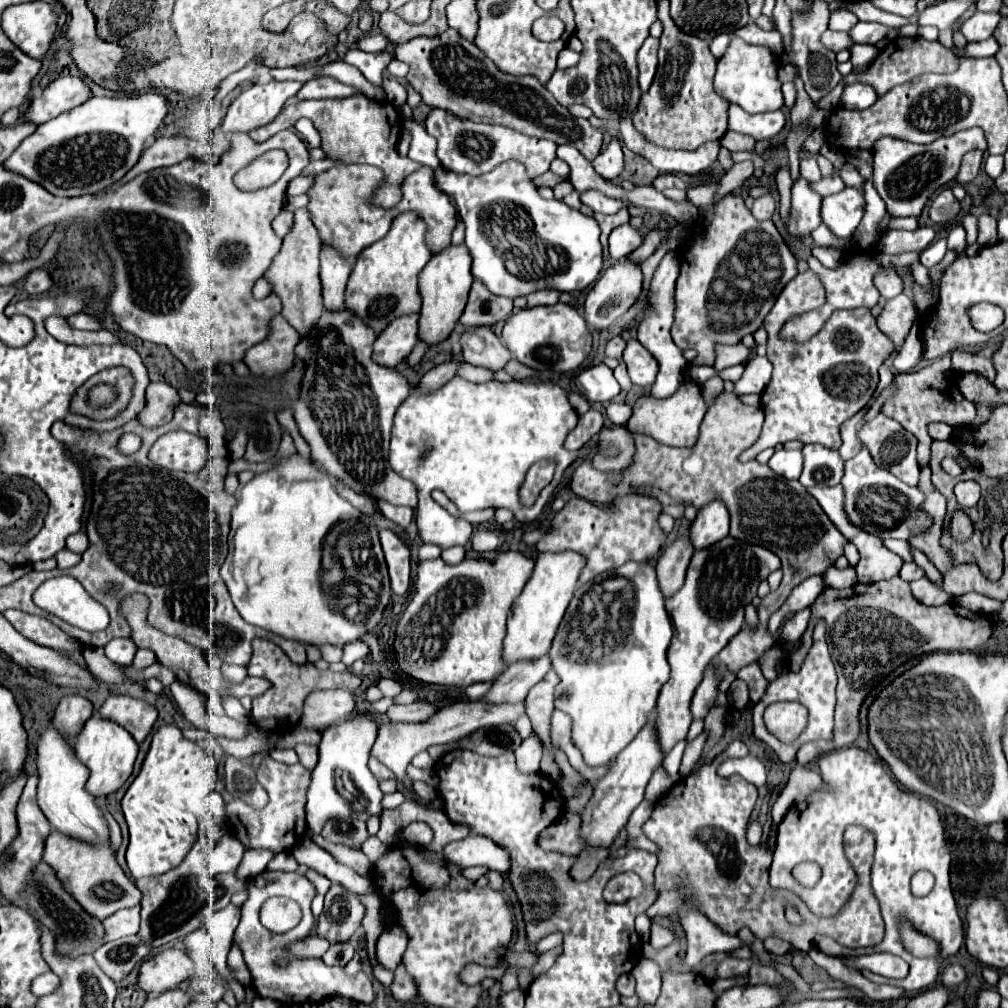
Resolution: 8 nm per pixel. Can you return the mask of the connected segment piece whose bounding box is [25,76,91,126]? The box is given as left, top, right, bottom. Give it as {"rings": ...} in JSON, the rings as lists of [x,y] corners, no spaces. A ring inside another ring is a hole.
{"rings":[[[57,78],[43,90],[41,96],[31,98],[29,108],[25,110],[25,122],[31,122],[35,126],[45,124],[47,120],[83,104],[89,98],[91,90],[83,84],[81,78]]]}

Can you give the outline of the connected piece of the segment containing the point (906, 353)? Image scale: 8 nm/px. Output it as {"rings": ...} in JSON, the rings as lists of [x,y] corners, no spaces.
{"rings":[[[913,330],[905,338],[901,350],[893,360],[897,372],[909,372],[919,362],[919,354],[921,354],[921,336],[919,336],[919,330]]]}

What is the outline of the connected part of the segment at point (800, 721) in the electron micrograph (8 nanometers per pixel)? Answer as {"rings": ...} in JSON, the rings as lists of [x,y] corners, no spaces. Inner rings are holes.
{"rings":[[[797,702],[771,704],[763,714],[767,730],[783,744],[791,744],[807,724],[807,708]]]}

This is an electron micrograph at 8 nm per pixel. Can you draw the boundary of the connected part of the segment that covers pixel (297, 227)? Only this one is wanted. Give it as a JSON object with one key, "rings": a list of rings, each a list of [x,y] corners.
{"rings":[[[299,208],[295,210],[295,224],[289,236],[285,236],[281,252],[275,256],[271,268],[267,270],[265,278],[273,284],[273,292],[283,300],[283,318],[297,328],[299,336],[309,332],[313,324],[321,318],[323,302],[321,302],[321,280],[319,280],[319,252],[321,252],[321,240],[317,234],[317,228],[311,222],[309,210]]]}

